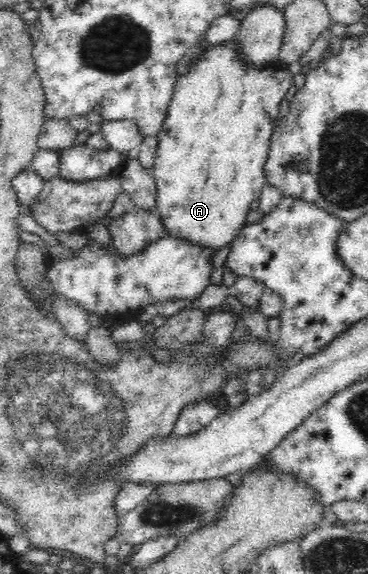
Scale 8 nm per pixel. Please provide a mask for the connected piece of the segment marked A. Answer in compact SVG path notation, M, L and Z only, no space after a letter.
M234 39L218 46L213 46L210 50L203 51L202 54L194 59L189 71L186 74L182 74L178 79L177 88L174 91L174 99L170 103L166 120L163 122L161 131L157 135L159 140L158 156L154 167L151 169L153 172L152 176L156 179L156 210L162 218L166 233L169 237L187 240L187 243L203 248L209 257L213 257L217 251L221 250L221 247L229 245L247 227L247 215L251 211L251 203L260 197L263 186L266 184L264 165L270 149L274 122L284 110L285 93L293 85L293 76L296 69L289 66L281 66L279 63L269 65L266 68L243 67L243 60L239 60L233 45L235 45Z

